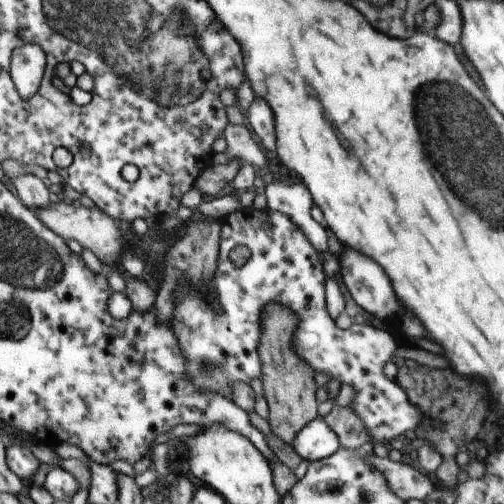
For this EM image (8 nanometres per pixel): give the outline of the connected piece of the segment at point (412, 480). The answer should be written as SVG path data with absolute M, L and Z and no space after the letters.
M368 456L368 464L384 478L391 492L406 502L411 498L424 500L433 489L435 484L431 483L427 475L421 474L400 462L393 462L389 457Z

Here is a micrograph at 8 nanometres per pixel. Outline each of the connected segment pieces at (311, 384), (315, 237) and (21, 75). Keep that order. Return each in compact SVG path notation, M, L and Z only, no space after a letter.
M269 303L263 312L263 336L259 346L264 394L269 406L267 418L273 434L293 447L296 436L318 417L316 370L297 354L294 336L301 322L299 315L281 303Z
M271 182L266 187L260 188L268 200L268 208L284 212L291 220L303 229L307 238L313 246L320 252L320 257L324 262L324 254L329 251L329 240L327 240L327 230L315 222L311 216L313 208L313 196L305 184L295 184L287 186L279 182Z
M33 43L26 44L13 53L12 77L25 100L33 98L39 92L47 63L45 51Z

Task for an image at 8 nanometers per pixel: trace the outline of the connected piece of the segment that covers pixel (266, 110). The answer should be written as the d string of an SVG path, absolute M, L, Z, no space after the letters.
M256 98L245 116L248 118L252 132L261 144L268 150L276 150L275 114L273 114L271 106L263 98Z

